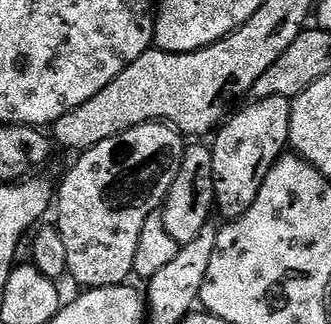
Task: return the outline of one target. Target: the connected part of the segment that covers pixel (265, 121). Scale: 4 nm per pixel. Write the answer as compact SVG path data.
M263 98L249 102L242 112L236 112L216 129L217 141L211 144L213 169L219 185L219 208L229 218L251 207L269 171L286 155L291 144L294 105L287 98Z

